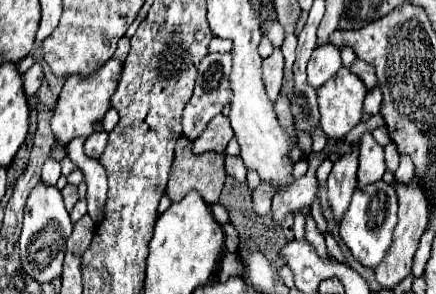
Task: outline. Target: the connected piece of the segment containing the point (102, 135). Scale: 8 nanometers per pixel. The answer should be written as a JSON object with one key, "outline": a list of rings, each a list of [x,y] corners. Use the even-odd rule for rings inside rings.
{"outline":[[[96,131],[92,133],[86,143],[84,143],[84,153],[88,153],[88,157],[100,157],[102,151],[108,145],[108,133],[106,131]]]}

